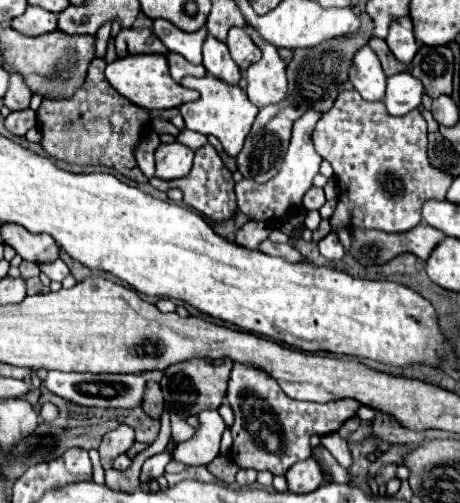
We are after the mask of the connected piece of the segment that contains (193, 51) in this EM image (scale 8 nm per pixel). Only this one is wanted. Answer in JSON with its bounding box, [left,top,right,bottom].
[154,19,208,65]

